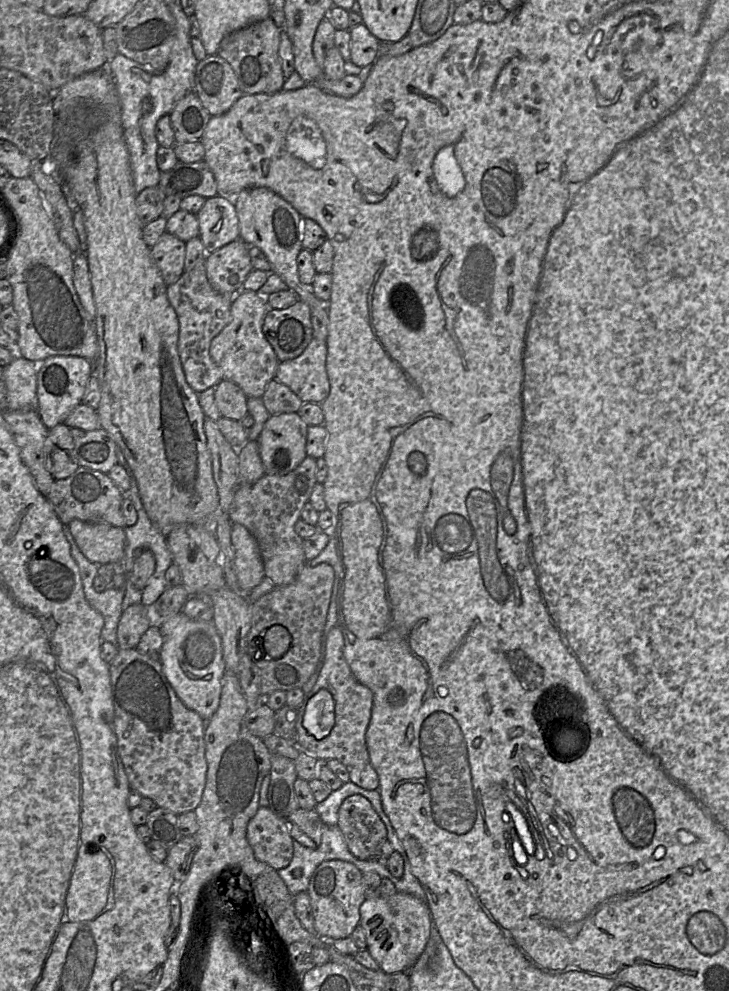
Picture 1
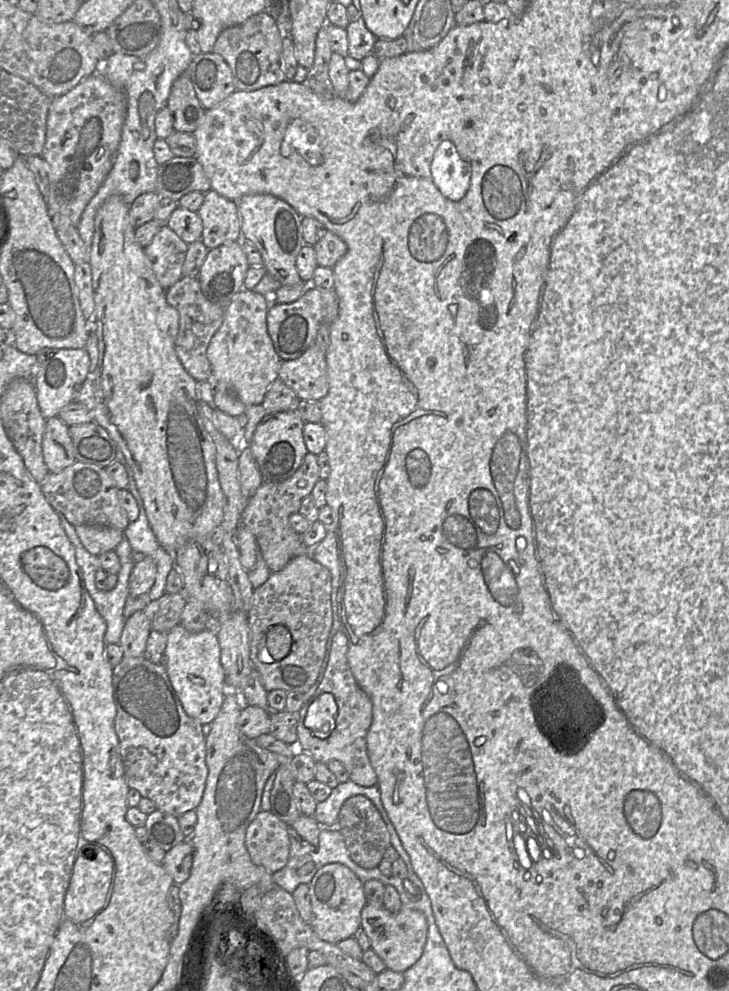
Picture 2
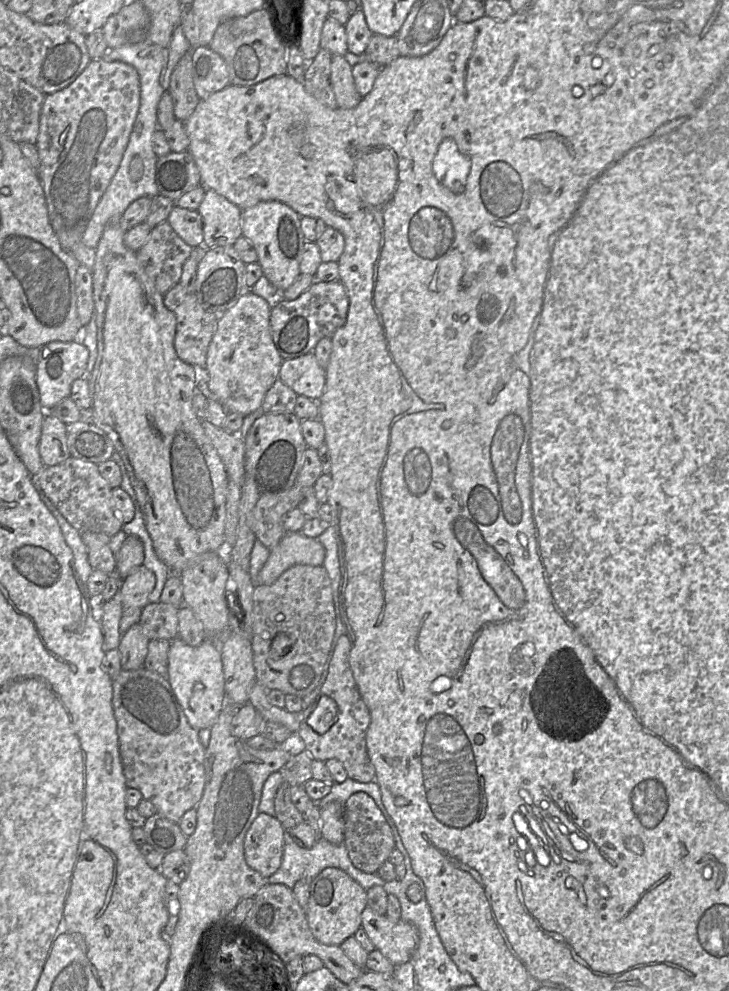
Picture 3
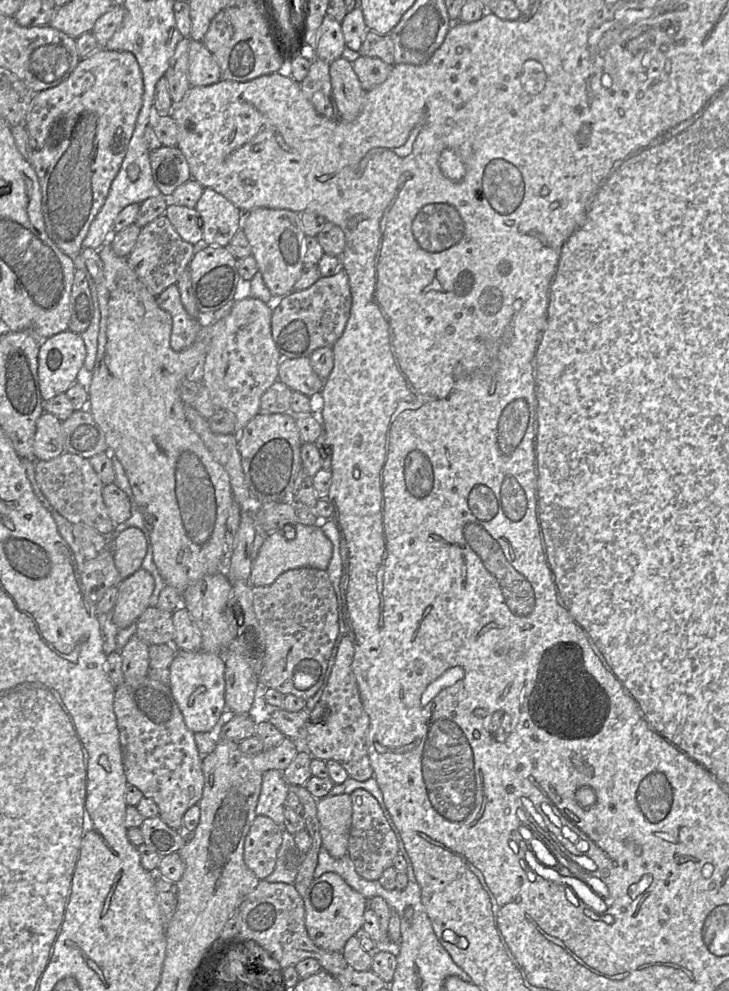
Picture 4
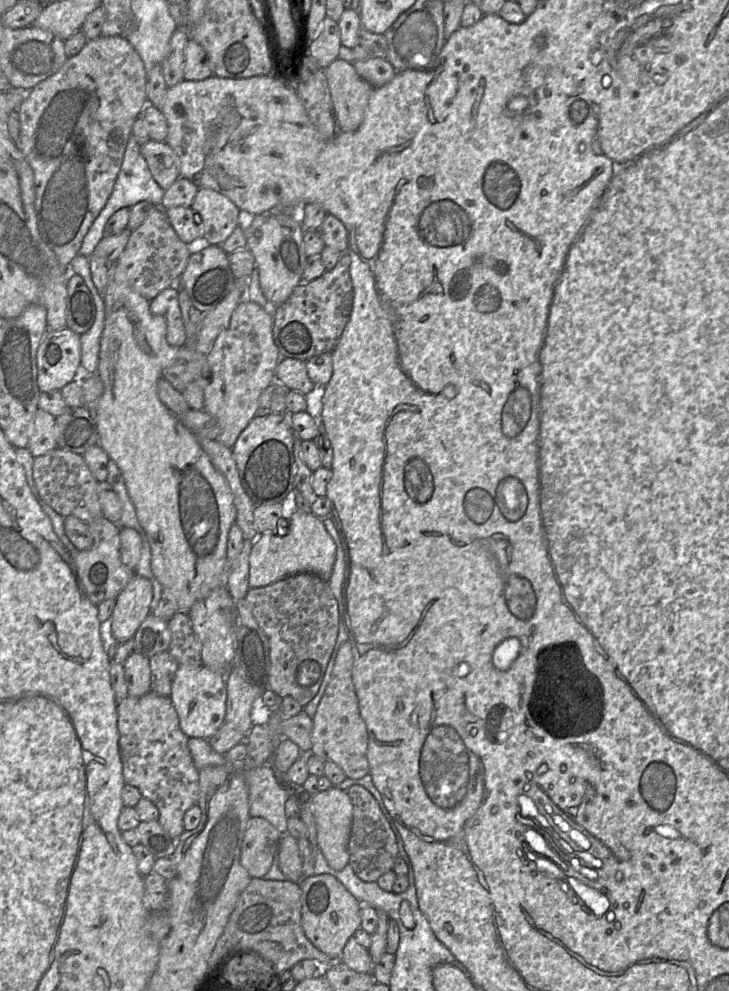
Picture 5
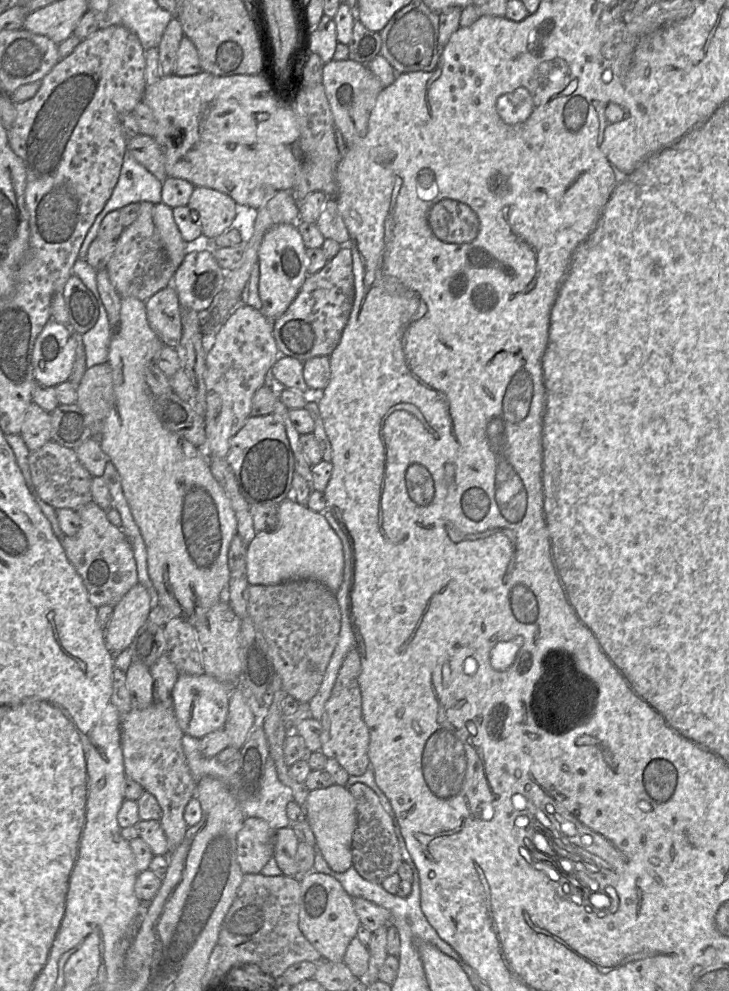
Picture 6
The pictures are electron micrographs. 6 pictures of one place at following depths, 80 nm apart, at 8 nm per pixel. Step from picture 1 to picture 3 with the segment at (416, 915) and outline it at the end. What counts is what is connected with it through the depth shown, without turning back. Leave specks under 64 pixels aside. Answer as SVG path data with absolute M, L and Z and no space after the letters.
M368 906L361 918L361 927L376 950L394 966L410 960L419 943L418 930L413 924L402 919L392 922L386 915L379 915Z

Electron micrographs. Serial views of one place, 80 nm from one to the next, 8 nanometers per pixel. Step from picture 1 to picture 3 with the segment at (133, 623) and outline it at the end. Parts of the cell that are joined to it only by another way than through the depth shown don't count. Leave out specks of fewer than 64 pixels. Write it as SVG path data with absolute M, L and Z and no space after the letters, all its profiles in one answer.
M140 623L133 624L121 637L118 650L121 654L123 670L136 670L144 667L148 652L148 637Z

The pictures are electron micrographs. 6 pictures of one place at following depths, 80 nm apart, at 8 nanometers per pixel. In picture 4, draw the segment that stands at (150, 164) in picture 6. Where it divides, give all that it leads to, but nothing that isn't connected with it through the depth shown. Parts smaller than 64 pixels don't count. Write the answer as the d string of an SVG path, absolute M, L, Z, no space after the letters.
M161 146L150 151L154 182L164 196L171 196L177 187L192 179L187 160L178 147Z

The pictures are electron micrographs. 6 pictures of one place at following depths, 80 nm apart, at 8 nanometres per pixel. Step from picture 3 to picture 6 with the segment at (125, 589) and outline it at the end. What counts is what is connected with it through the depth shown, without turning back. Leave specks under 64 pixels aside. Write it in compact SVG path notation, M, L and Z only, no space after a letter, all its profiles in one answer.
M140 583L114 606L111 620L105 628L105 643L114 656L131 645L137 631L149 621L150 611L150 594Z

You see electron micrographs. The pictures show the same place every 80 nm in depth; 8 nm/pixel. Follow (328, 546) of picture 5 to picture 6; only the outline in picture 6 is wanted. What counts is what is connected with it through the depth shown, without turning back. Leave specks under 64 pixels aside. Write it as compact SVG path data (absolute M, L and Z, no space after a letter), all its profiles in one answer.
M285 498L277 506L277 523L274 529L256 533L254 539L247 545L245 575L250 586L316 580L335 595L343 583L344 564L343 544L328 524L323 513L313 512L307 506Z

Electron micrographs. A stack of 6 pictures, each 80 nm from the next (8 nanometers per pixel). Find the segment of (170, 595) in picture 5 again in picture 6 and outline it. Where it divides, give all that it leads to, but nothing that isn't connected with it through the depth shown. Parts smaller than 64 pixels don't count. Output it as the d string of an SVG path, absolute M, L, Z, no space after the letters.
M122 297L120 321L118 327L112 334L107 360L107 363L110 365L112 371L115 402L105 420L100 446L120 475L123 494L128 502L134 521L139 527L144 539L147 550L148 574L158 592L158 604L163 606L171 617L180 618L192 626L194 625L194 621L197 620L199 616L203 616L212 606L221 600L227 600L227 588L231 579L228 567L228 550L232 538L237 534L237 521L229 499L211 473L205 450L194 446L184 438L167 430L162 425L154 411L152 404L153 394L146 382L145 376L146 369L151 363L153 363L155 356L158 352L160 352L163 346L163 342L158 338L148 324L145 302L134 297Z

